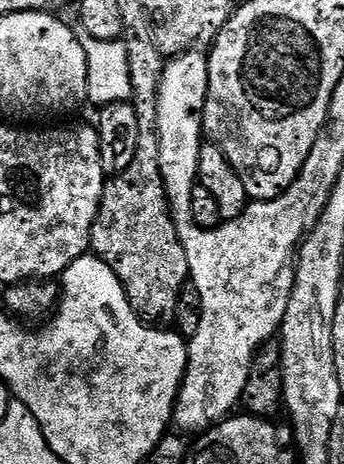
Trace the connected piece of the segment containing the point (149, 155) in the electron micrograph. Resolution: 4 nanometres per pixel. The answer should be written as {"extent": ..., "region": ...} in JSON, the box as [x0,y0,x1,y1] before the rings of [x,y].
{"extent":[90,20,189,326],"region":[[[150,20],[126,21],[121,37],[129,54],[129,78],[133,93],[133,105],[136,118],[139,120],[138,148],[136,157],[123,173],[112,176],[103,185],[103,200],[99,203],[99,213],[91,227],[90,251],[99,256],[111,267],[113,274],[121,278],[121,286],[133,306],[133,310],[152,326],[167,326],[174,321],[175,309],[179,307],[179,296],[189,280],[186,251],[183,249],[180,229],[171,216],[171,208],[167,204],[167,191],[159,173],[159,133],[155,130],[157,122],[157,96],[159,80],[163,76],[165,57],[155,44],[155,33]]]}

